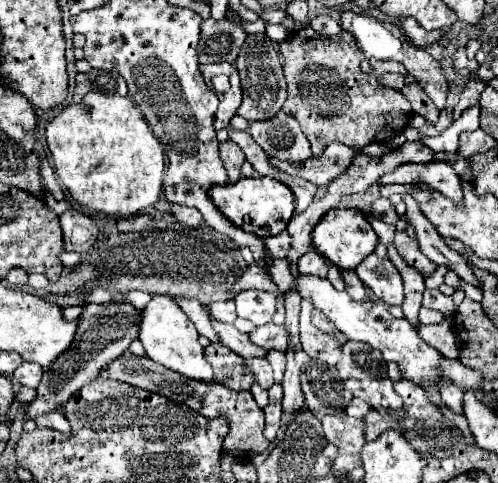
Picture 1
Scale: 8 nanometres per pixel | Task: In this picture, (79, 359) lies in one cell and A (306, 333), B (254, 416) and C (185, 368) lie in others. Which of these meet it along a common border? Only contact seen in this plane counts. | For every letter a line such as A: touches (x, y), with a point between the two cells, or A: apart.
A: apart
B: touches (114, 359)
C: touches (138, 323)

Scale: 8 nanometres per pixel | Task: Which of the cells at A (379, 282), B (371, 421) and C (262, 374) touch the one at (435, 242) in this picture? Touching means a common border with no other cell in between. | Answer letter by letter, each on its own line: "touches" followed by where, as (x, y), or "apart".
A: apart
B: apart
C: apart

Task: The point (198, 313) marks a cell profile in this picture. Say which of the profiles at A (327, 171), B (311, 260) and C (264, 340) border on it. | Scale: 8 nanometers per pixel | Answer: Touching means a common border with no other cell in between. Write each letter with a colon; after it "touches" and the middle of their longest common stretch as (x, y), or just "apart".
A: apart
B: apart
C: apart

